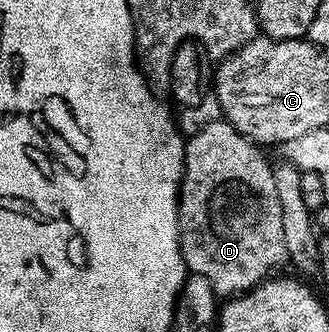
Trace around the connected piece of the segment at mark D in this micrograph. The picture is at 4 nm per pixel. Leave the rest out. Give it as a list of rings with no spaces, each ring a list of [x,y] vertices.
[[[218,121],[201,127],[185,142],[179,241],[188,268],[208,278],[217,293],[234,296],[266,282],[288,256],[272,163],[267,163],[266,153],[233,124]]]

